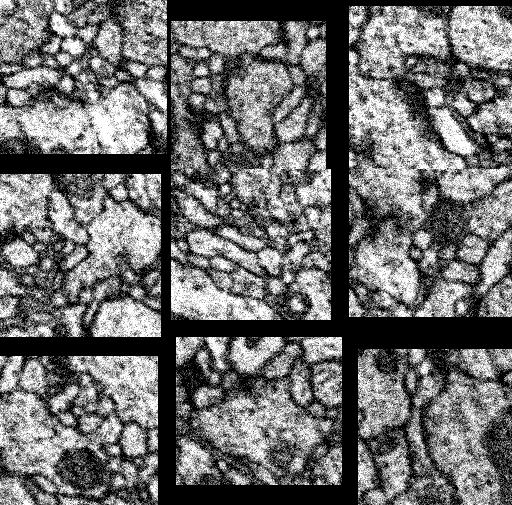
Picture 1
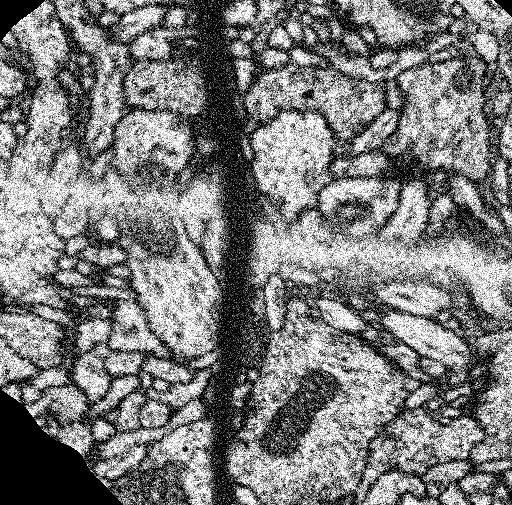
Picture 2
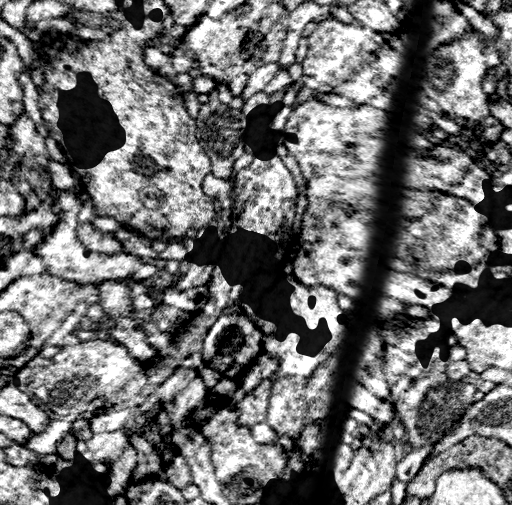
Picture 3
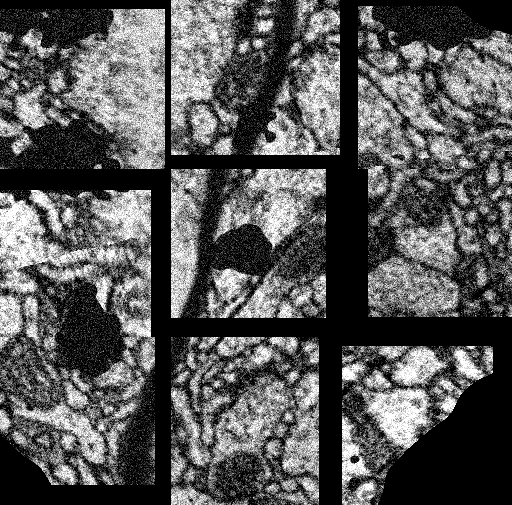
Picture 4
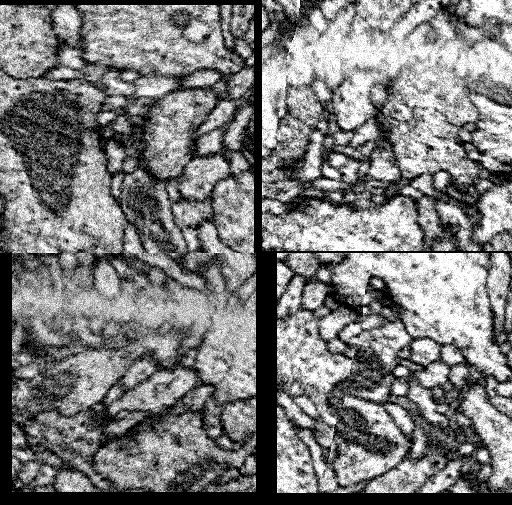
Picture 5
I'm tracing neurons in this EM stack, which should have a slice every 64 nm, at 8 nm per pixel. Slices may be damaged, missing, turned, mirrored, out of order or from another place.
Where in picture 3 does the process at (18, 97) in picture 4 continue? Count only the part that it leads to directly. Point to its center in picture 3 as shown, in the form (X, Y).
(61, 255)

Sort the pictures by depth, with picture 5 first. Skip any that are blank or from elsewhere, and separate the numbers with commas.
5, 1, 2, 4, 3

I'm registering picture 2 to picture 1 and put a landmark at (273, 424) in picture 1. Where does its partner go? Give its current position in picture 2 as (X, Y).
(432, 114)

